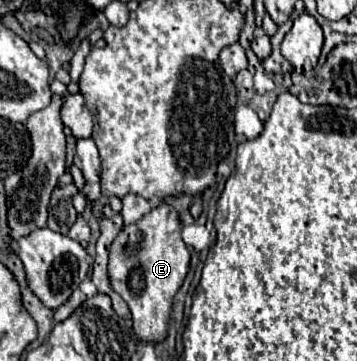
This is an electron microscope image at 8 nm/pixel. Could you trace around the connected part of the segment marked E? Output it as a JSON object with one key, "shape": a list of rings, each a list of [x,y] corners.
{"shape":[[[160,203],[138,223],[126,225],[110,245],[108,277],[110,287],[128,303],[134,323],[134,333],[142,343],[164,341],[172,313],[172,299],[180,289],[190,263],[190,251],[180,237],[178,213]]]}

